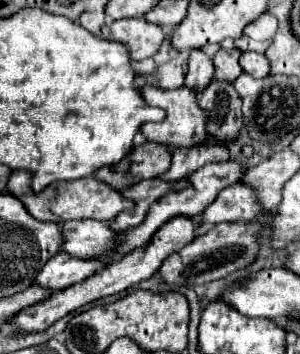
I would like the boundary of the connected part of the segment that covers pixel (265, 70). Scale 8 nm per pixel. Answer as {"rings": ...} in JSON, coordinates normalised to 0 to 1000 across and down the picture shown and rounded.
{"rings":[[[817,144],[810,161],[797,167],[803,195],[843,218],[890,218],[903,206],[903,178],[883,155],[870,150],[843,150],[843,144]]]}

